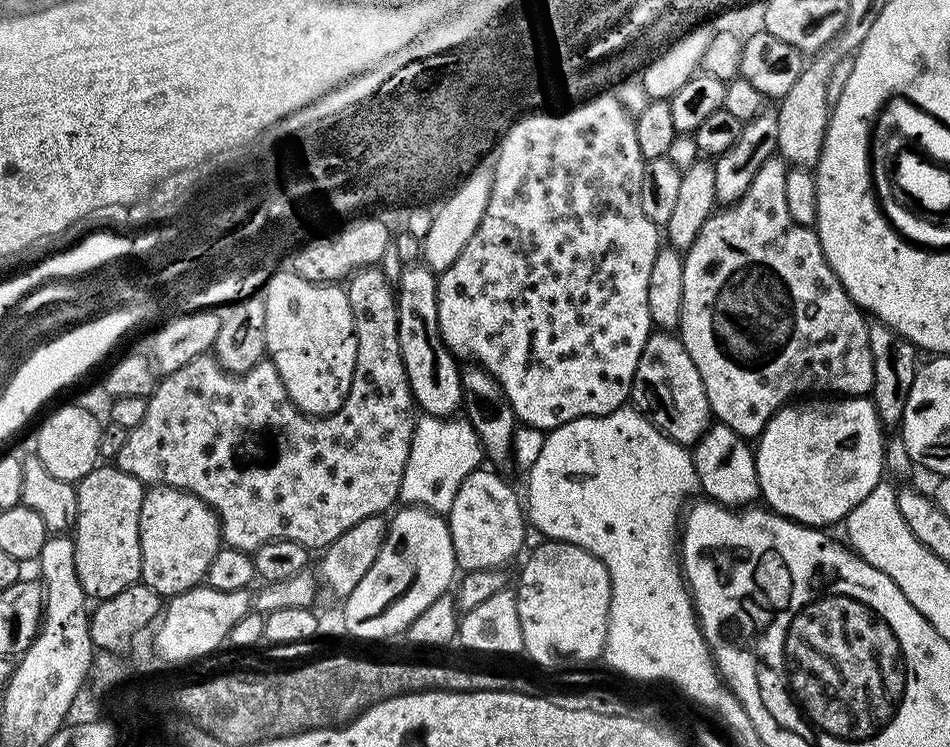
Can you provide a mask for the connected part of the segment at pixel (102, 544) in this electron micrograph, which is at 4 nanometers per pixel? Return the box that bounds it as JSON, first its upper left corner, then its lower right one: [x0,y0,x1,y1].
[74,464,145,602]

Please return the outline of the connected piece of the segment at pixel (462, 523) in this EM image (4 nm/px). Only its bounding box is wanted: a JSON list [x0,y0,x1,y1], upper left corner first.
[446,470,526,574]

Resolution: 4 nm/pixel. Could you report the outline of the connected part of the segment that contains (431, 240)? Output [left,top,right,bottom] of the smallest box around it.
[422,166,492,274]

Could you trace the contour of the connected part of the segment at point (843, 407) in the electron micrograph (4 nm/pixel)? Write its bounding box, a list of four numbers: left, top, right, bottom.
[754,397,885,528]

